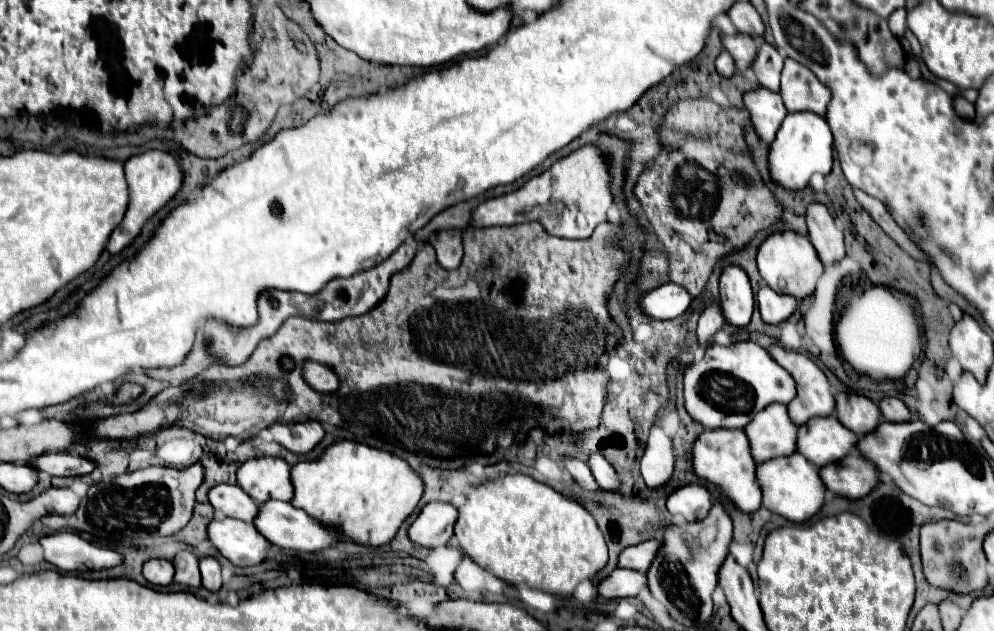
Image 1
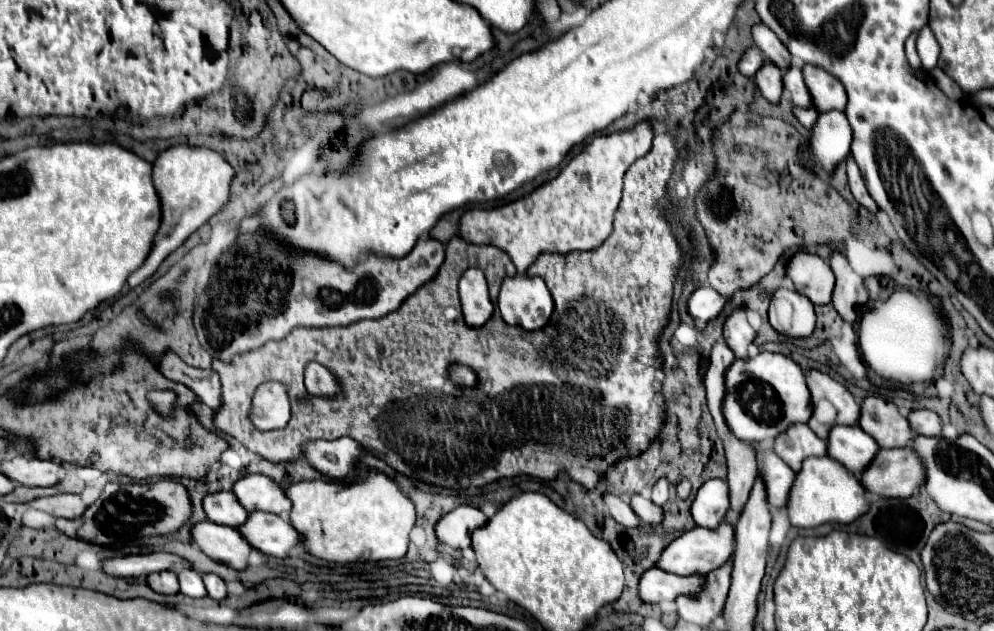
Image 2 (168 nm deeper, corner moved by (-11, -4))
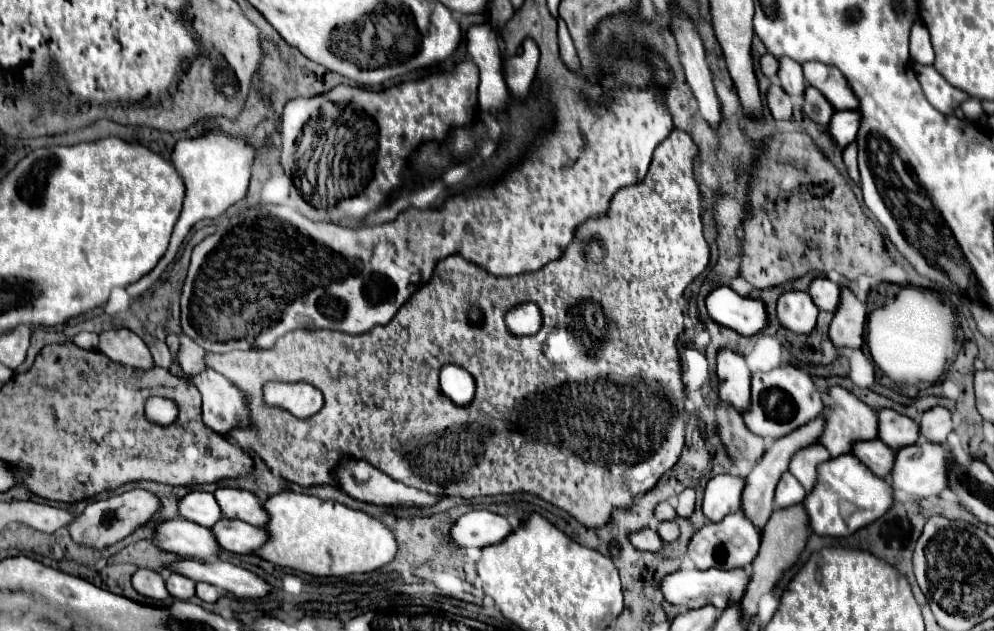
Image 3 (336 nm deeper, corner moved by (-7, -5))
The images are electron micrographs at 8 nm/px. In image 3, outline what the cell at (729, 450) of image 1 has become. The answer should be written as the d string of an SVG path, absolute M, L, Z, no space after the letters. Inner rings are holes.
M786 471L786 473L782 475L782 479L778 481L778 485L776 485L774 503L776 503L776 507L780 507L780 509L792 507L792 505L802 503L804 495L806 495L804 487L796 481L796 477L794 477L790 471Z

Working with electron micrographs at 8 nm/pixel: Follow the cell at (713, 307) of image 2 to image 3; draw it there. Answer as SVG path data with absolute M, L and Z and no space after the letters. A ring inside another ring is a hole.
M716 287L706 295L710 319L742 335L754 335L766 325L766 309L760 299L742 297L730 287Z

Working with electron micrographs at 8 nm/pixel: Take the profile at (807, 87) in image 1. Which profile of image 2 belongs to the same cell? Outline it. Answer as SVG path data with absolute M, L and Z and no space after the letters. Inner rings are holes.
M804 64L802 68L806 86L812 94L814 106L818 112L828 112L828 110L844 110L848 96L838 78L828 74L822 68L816 68L812 64Z

